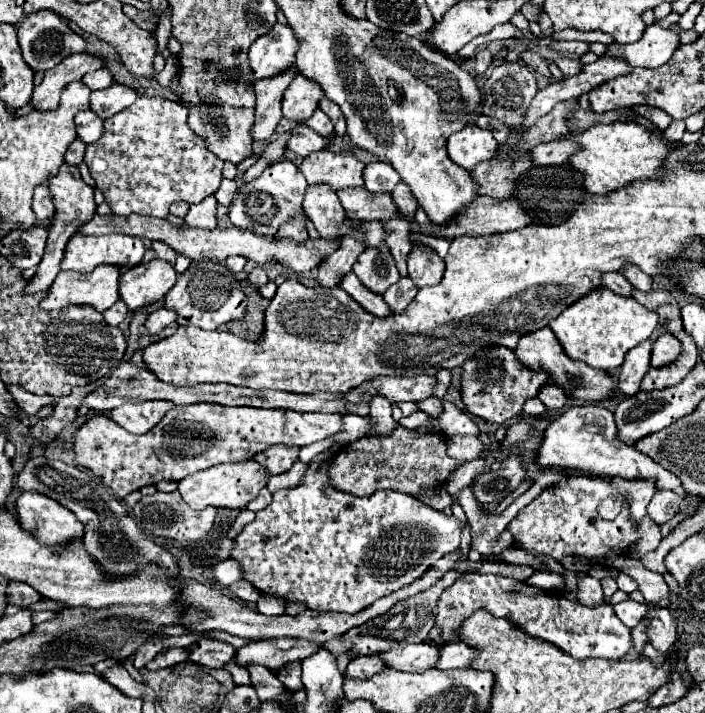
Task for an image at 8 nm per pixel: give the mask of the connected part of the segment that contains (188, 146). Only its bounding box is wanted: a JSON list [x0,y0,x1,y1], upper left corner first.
[85,96,223,218]

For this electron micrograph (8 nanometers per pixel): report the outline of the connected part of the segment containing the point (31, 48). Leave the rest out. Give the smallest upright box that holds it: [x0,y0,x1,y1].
[19,10,89,72]

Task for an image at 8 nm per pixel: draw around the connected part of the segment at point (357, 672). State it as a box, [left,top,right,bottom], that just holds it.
[345,654,387,680]

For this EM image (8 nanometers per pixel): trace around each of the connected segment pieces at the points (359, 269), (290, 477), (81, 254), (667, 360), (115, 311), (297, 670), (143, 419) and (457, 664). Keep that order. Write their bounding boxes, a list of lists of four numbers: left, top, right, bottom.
[[353,242,399,294],[267,462,307,494],[61,234,145,274],[651,334,679,368],[103,300,129,326],[277,662,303,692],[109,400,175,434],[437,642,479,670]]

